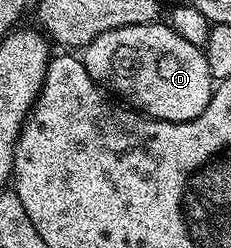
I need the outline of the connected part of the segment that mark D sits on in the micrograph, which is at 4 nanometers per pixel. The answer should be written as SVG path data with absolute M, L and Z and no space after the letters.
M162 21L105 32L89 43L82 51L81 57L83 67L87 69L94 82L98 82L100 87L106 88L112 95L120 94L128 102L124 102L128 107L134 108L146 117L155 118L158 122L193 120L201 116L201 112L205 112L211 99L213 79L202 49L177 36L175 29Z

